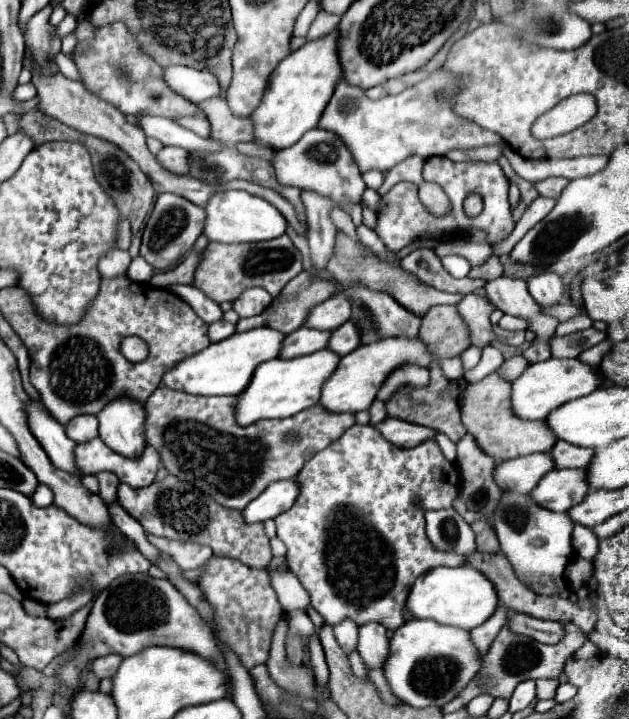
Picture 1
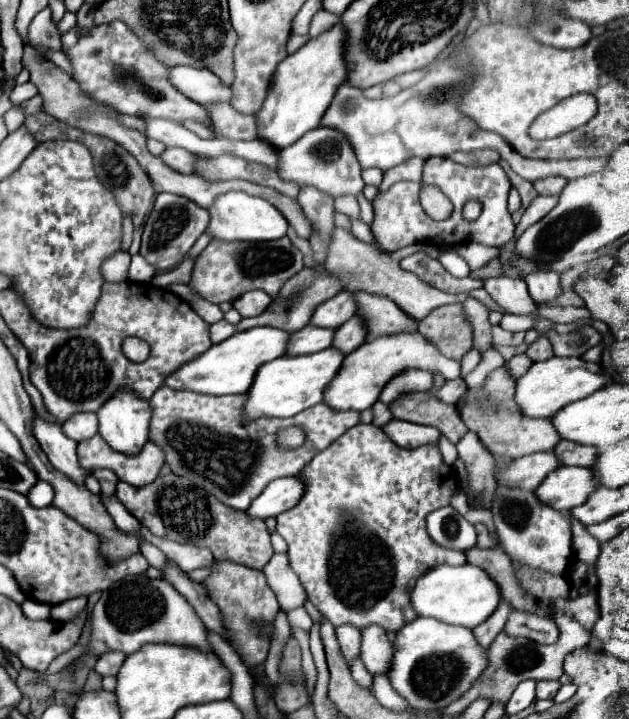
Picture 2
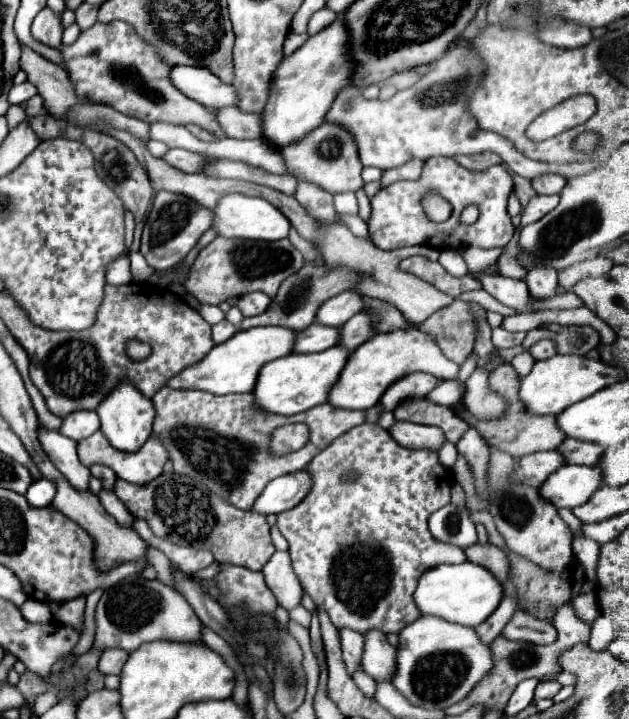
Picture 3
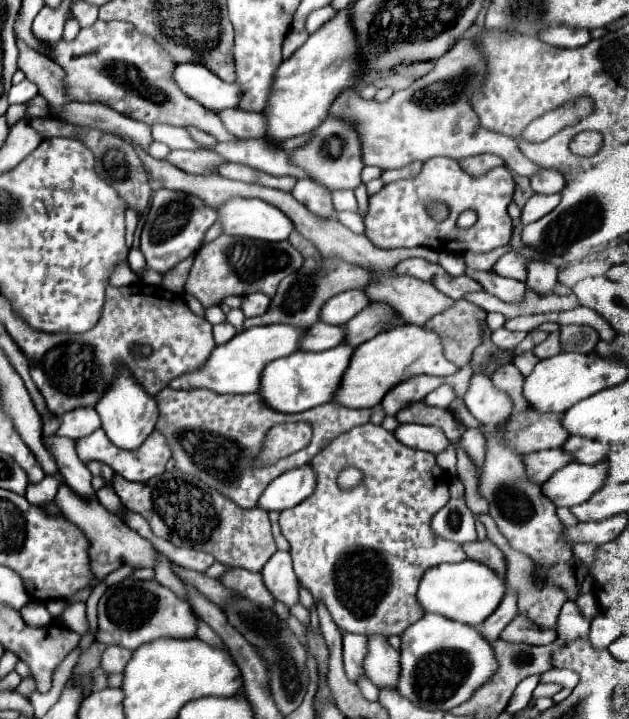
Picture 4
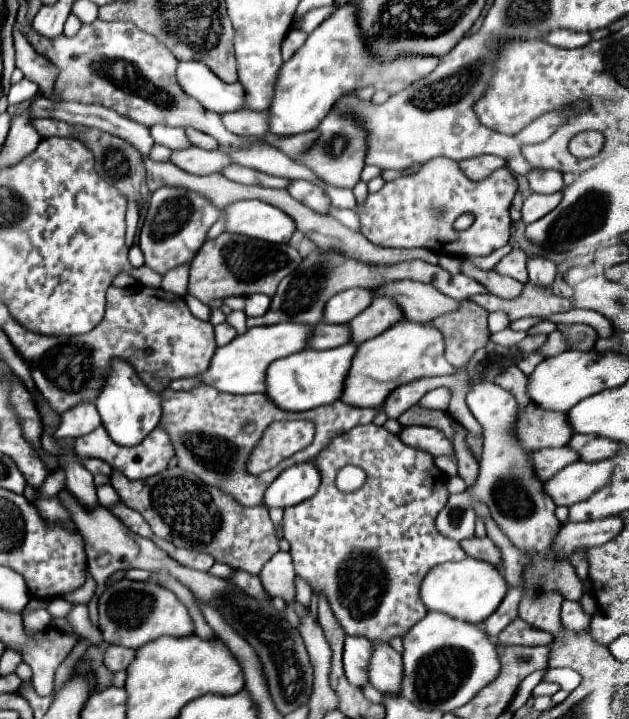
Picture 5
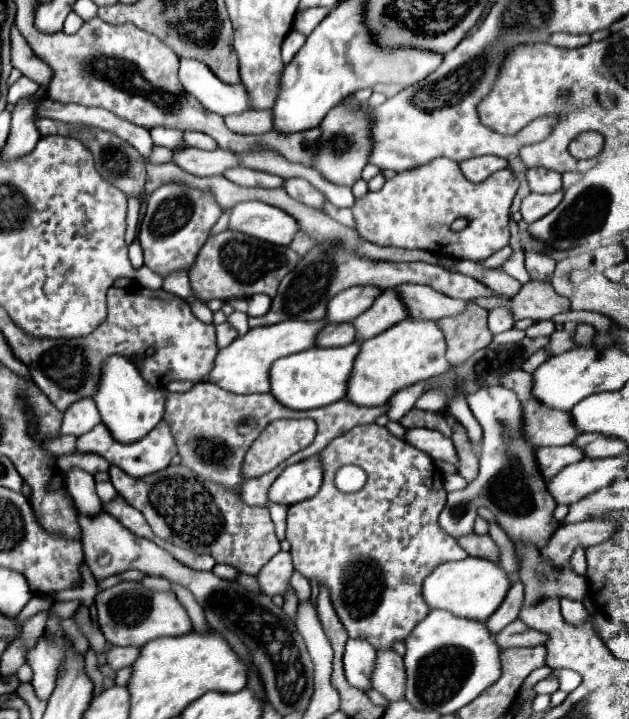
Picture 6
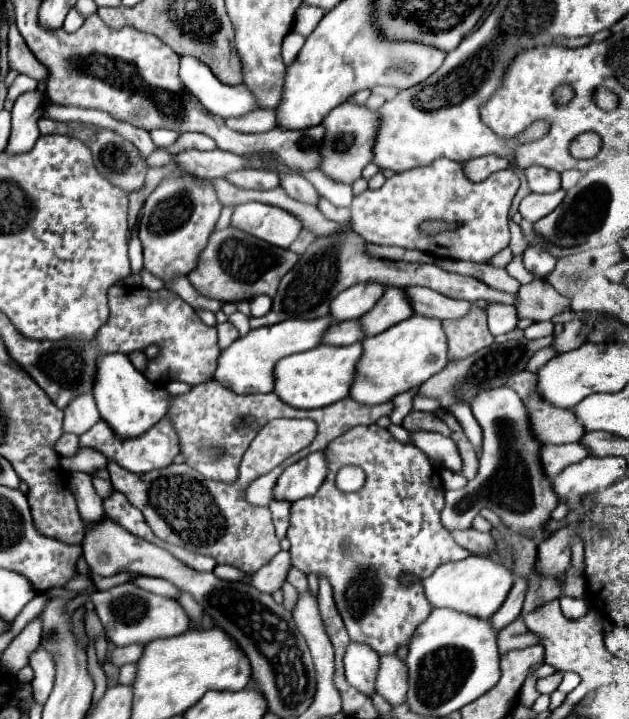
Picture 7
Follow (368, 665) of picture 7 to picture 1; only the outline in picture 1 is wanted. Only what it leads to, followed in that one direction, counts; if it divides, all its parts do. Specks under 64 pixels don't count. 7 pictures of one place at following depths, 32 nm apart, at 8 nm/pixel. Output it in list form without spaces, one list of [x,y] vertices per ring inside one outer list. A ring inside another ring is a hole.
[[[344,620],[340,624],[334,626],[334,636],[338,640],[338,644],[342,646],[342,650],[346,652],[346,656],[350,656],[356,650],[358,644],[358,626],[352,624],[350,620]]]

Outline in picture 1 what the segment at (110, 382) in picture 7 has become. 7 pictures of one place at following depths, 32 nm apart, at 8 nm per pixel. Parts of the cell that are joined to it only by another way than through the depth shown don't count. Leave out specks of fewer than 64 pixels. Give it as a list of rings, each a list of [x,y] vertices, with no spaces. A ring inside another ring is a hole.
[[[120,396],[108,402],[102,412],[98,412],[100,438],[118,454],[136,458],[146,446],[144,424],[146,408],[142,402],[130,396]]]

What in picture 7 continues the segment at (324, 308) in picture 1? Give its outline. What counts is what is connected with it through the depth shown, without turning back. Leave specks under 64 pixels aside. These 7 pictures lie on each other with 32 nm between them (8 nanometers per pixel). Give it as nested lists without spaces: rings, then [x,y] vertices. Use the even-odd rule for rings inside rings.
[[[360,282],[340,292],[340,296],[336,296],[330,314],[336,318],[336,322],[360,318],[374,308],[374,304],[382,298],[382,294],[384,286],[380,282]]]

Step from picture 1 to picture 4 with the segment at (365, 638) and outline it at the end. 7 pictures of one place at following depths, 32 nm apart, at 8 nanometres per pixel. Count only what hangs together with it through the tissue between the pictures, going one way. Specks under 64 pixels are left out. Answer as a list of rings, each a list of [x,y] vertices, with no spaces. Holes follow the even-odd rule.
[[[372,636],[368,638],[364,670],[378,688],[396,688],[400,678],[400,652],[394,650],[382,636]]]

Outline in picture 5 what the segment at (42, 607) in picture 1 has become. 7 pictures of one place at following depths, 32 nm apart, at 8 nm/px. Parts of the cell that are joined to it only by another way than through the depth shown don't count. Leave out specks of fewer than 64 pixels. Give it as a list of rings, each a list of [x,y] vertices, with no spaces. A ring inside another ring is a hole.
[[[36,610],[30,614],[24,614],[24,628],[34,634],[34,632],[44,630],[50,620],[52,620],[52,616],[48,614],[48,610]]]

